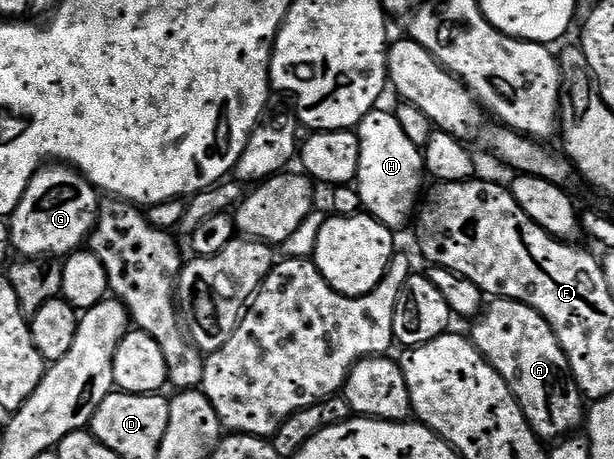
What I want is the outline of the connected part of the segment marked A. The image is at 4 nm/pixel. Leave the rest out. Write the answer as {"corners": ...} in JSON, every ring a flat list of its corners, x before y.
{"corners":[[495,298,486,305,485,310,479,313,472,324,475,325,472,326,471,332,469,331,471,343,495,367,497,374,501,374,501,378,511,388,511,393,515,395,515,400,521,406,529,426,540,441,555,442,560,438,570,437,574,433,571,431,578,424,580,427,584,423,585,397,573,378,569,358,565,358,565,350,559,345,559,339,555,337,549,322,545,322,545,318,527,304]]}

